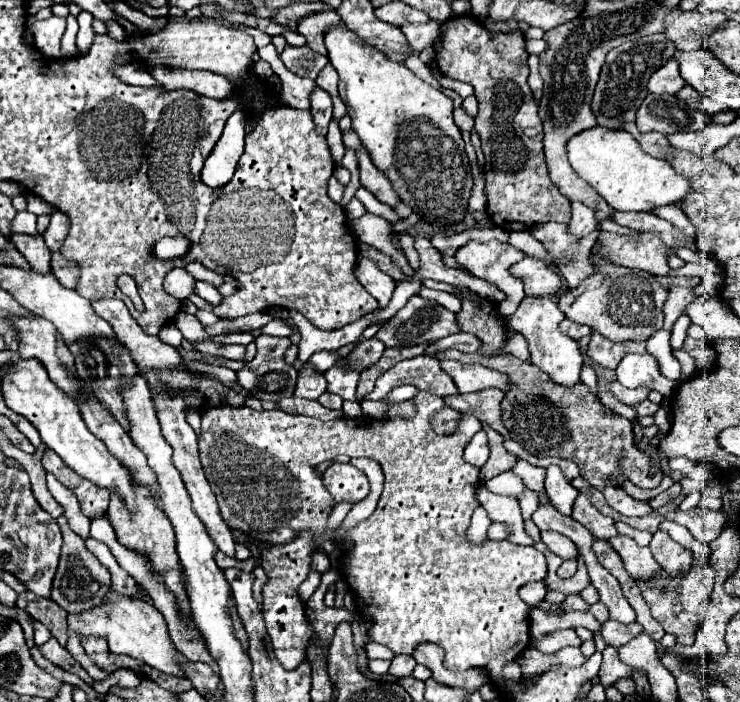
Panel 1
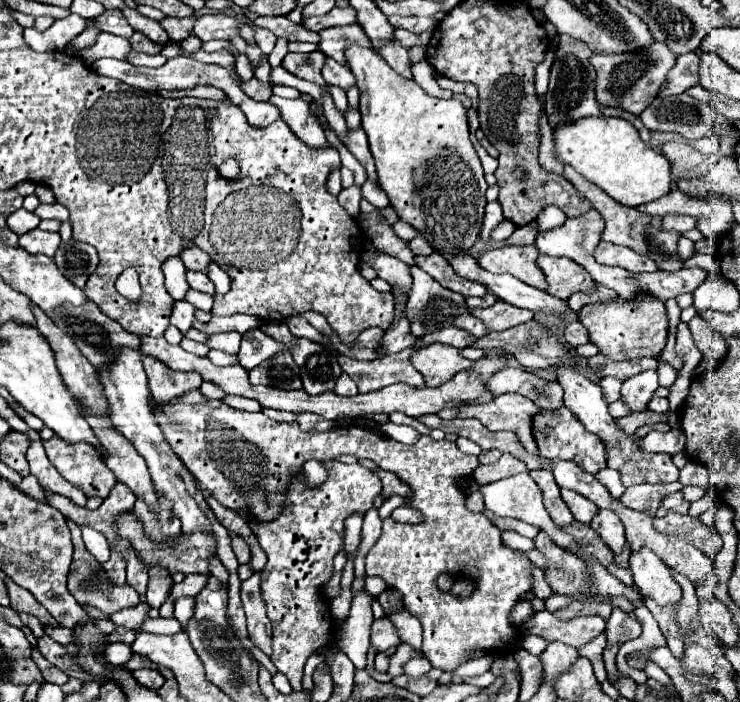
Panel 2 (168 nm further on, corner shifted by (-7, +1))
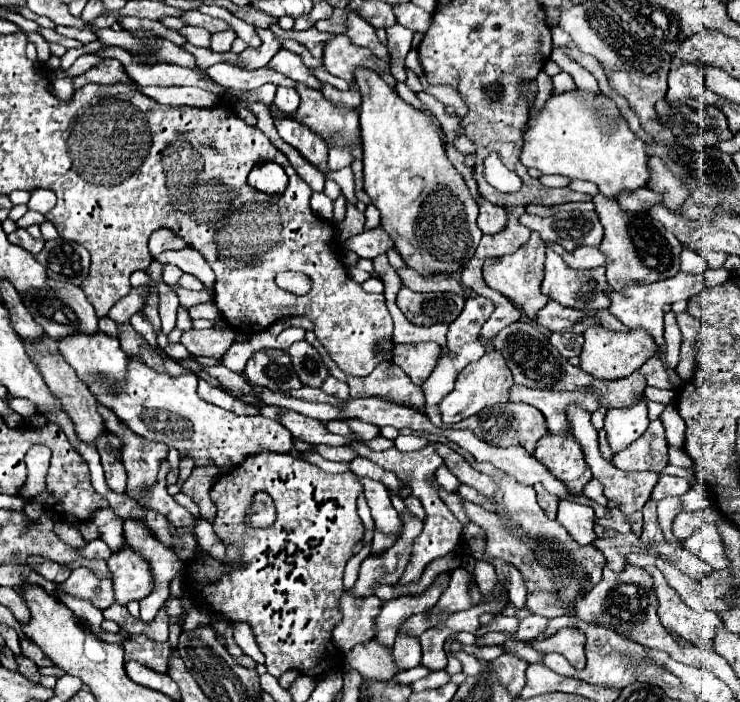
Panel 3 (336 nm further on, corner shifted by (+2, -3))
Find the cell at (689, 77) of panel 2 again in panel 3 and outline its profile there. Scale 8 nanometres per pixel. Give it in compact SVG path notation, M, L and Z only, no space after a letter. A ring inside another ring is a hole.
M683 63L679 69L673 69L669 73L669 101L679 101L687 97L699 97L707 89L703 71L697 65Z

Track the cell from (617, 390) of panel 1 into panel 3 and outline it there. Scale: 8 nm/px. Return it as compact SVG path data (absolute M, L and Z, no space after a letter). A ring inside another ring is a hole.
M515 385L509 391L511 401L521 401L527 405L537 407L545 419L547 427L555 435L565 435L571 431L567 421L567 407L569 405L581 405L587 413L593 413L599 409L599 401L593 393L581 393L581 391L551 391L551 389L527 389L523 385Z

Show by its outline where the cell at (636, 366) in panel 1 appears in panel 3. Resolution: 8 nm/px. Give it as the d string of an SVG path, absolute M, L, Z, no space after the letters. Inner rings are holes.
M635 401L635 405L629 409L609 409L603 429L607 433L607 441L613 455L639 439L645 433L647 425L649 419L645 401Z

